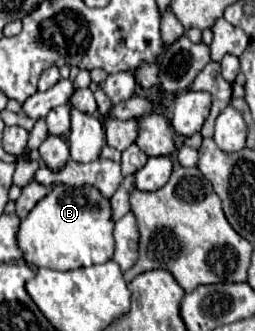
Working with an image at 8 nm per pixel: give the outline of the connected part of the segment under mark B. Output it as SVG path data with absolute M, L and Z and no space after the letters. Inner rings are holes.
M53 185L47 197L43 197L43 201L39 201L21 221L17 241L27 263L55 271L69 271L107 263L113 257L113 227L111 203L95 187Z

